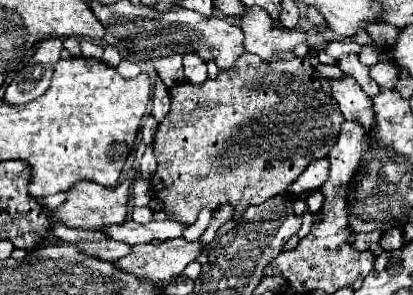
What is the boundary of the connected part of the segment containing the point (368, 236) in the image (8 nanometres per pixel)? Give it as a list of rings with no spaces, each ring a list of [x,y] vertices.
[[[374,231],[374,233],[356,233],[352,241],[354,241],[354,247],[356,247],[358,251],[366,251],[366,249],[370,249],[372,243],[378,243],[380,237],[382,237],[382,231]]]

